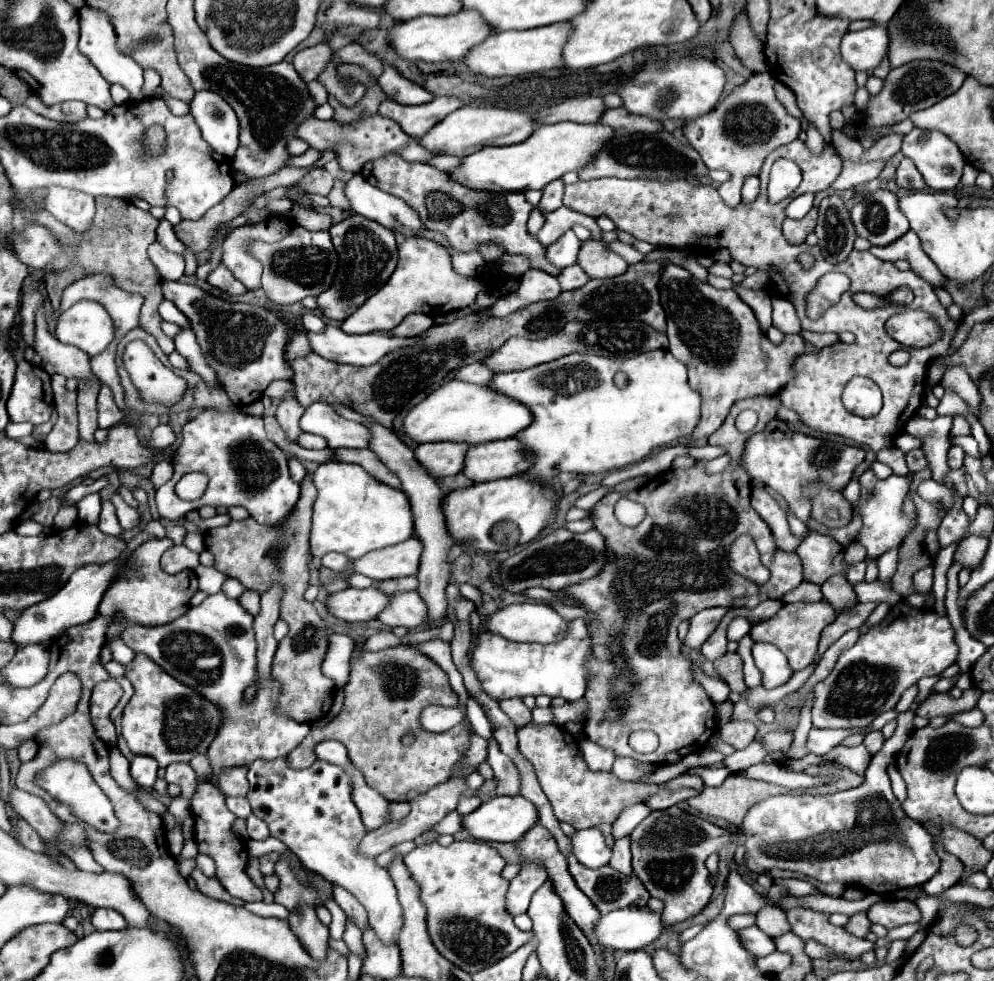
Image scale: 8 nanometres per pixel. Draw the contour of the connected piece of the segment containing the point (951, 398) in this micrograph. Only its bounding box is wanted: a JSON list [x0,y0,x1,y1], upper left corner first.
[937,389,969,416]

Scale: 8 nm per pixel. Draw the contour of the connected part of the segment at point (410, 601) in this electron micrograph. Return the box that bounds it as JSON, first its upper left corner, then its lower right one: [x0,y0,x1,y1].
[379,592,427,630]

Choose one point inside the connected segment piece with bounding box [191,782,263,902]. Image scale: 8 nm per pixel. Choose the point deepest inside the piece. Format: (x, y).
(213, 821)

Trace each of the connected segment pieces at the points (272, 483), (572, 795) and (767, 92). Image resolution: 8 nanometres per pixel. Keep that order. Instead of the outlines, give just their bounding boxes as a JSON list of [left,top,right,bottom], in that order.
[[157,410,299,524],[517,724,703,830],[683,74,801,206]]

